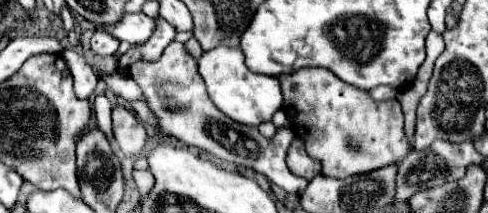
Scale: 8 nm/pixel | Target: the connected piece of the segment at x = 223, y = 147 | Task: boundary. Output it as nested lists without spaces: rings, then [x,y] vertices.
[[[173,41],[157,61],[139,61],[133,67],[133,81],[141,87],[149,111],[157,121],[157,129],[165,135],[177,137],[179,141],[199,147],[223,161],[231,161],[241,167],[251,167],[257,173],[263,173],[271,183],[285,189],[287,193],[301,195],[307,187],[307,181],[293,175],[285,165],[285,155],[289,147],[287,127],[279,127],[271,139],[265,139],[257,127],[241,125],[213,105],[207,95],[205,83],[197,73],[197,61],[189,55],[183,43]]]

